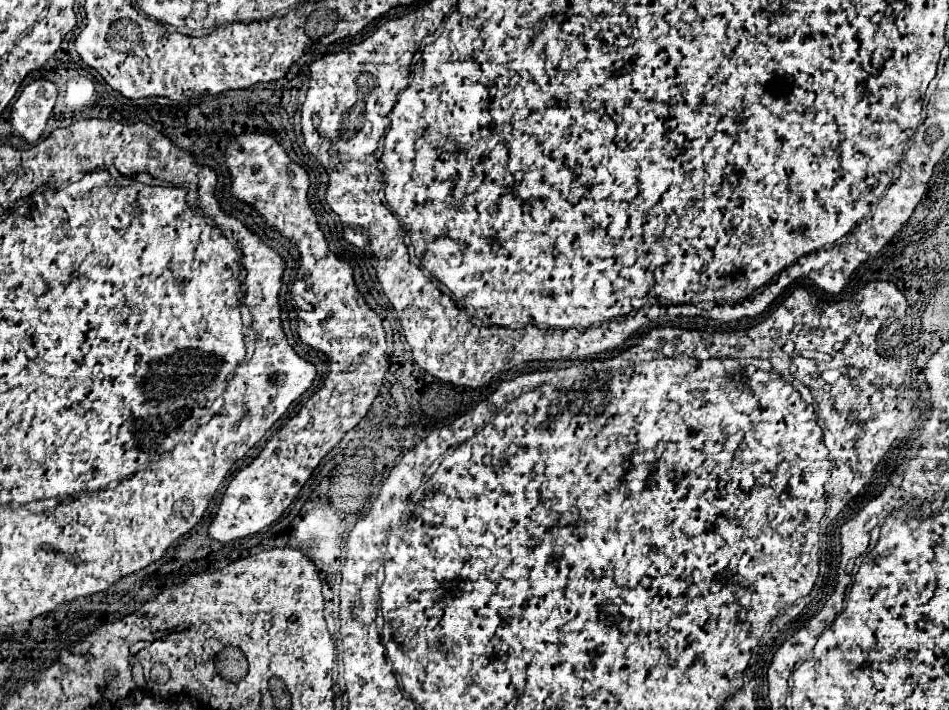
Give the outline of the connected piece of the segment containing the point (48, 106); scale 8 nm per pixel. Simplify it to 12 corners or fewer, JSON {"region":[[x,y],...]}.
{"region":[[35,80],[13,104],[13,132],[35,142],[57,100],[57,86]]}

